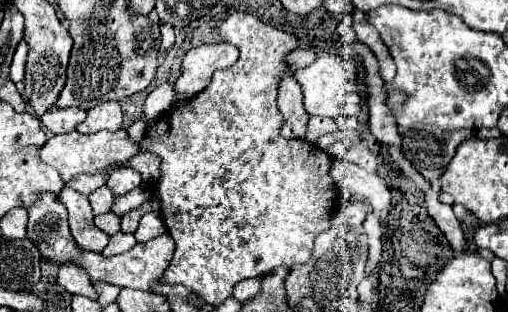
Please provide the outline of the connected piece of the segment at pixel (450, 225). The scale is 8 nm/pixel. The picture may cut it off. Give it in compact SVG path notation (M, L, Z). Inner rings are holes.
M401 157L401 159L399 159L399 167L401 167L401 171L403 171L409 179L413 179L413 183L425 193L425 201L427 201L427 211L429 211L429 215L433 217L433 221L437 223L437 227L445 233L445 237L449 239L453 251L455 251L457 255L461 255L461 251L463 251L463 247L465 247L465 239L463 239L461 225L459 225L459 221L457 221L457 217L455 217L451 205L441 203L439 193L435 193L435 191L429 187L429 183L413 169L413 165L411 165L407 159Z

